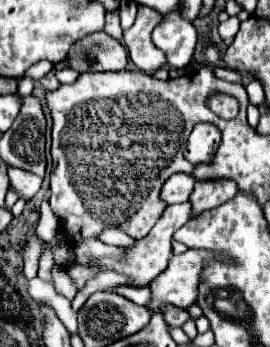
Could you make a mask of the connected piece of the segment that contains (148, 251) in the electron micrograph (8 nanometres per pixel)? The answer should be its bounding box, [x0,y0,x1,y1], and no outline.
[67,203,191,289]

